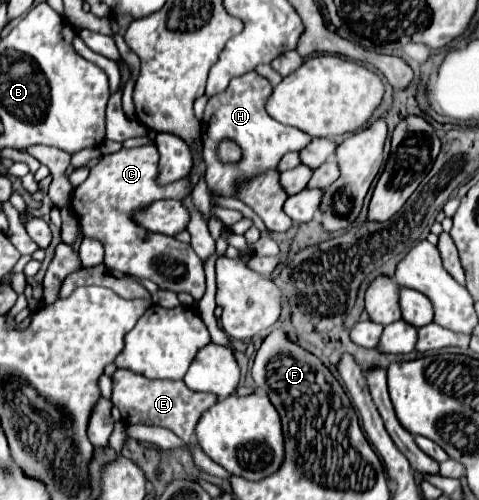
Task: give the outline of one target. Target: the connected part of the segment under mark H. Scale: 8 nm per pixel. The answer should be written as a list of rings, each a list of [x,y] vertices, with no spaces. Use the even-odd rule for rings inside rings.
[[[247,72],[241,78],[233,78],[225,92],[209,98],[203,122],[201,122],[201,138],[203,138],[203,156],[205,156],[205,180],[211,192],[219,192],[225,198],[233,198],[233,182],[249,182],[257,174],[265,170],[277,170],[283,154],[291,150],[303,150],[311,138],[293,128],[277,122],[265,110],[265,102],[271,94],[271,84],[267,78],[257,72]],[[221,138],[235,140],[243,150],[243,160],[239,164],[223,164],[217,160],[217,144]]]

